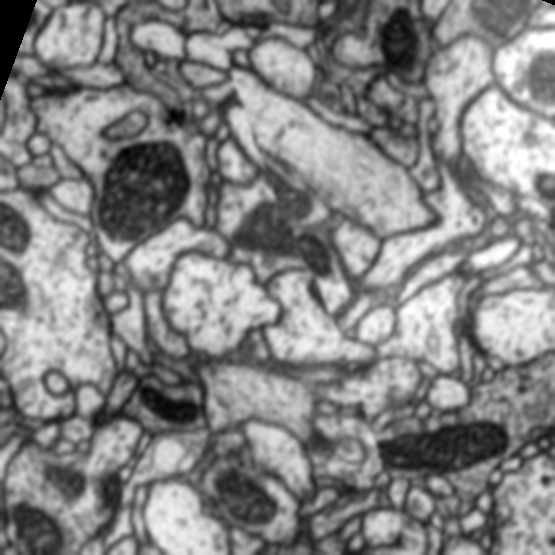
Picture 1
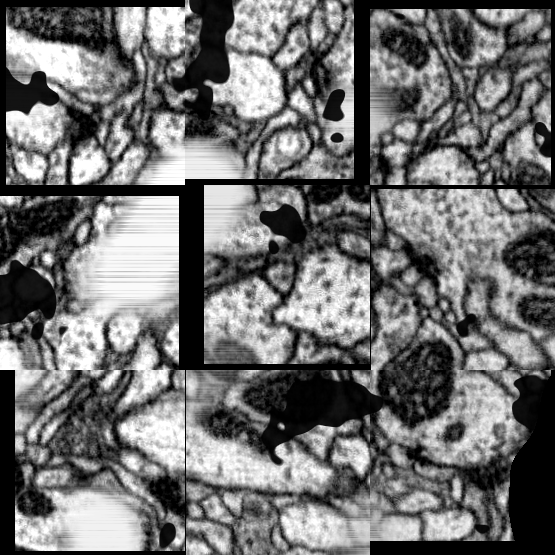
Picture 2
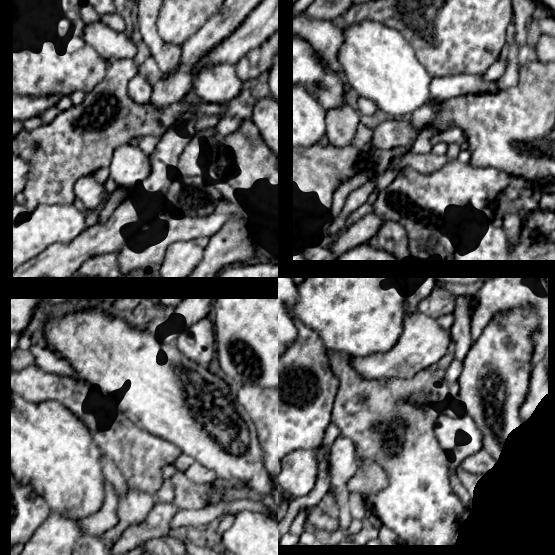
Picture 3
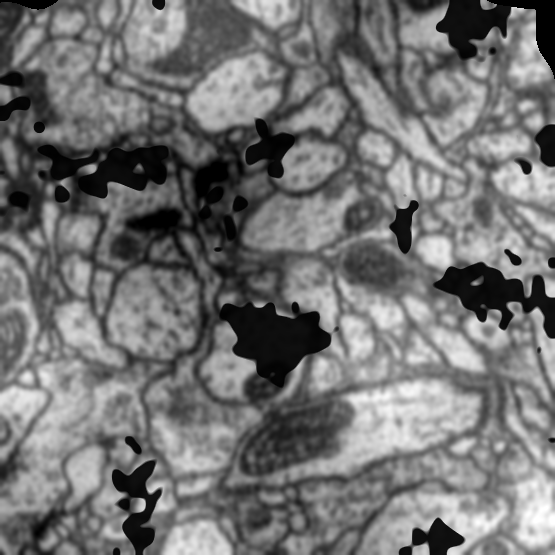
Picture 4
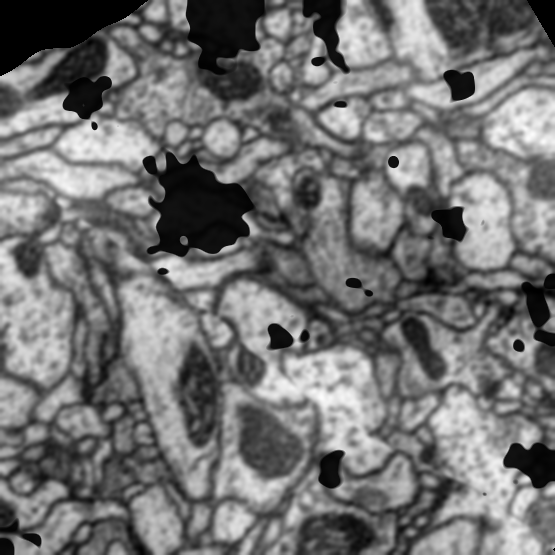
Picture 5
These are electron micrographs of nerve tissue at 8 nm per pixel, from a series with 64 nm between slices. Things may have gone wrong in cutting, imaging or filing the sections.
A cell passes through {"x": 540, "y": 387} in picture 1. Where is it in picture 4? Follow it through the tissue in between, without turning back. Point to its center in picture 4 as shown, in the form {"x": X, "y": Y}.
{"x": 484, "y": 239}

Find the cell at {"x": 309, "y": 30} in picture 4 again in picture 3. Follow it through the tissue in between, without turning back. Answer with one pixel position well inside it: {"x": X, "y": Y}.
{"x": 333, "y": 2}

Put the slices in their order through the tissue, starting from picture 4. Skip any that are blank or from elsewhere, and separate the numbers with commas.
4, 3, 5, 2, 1

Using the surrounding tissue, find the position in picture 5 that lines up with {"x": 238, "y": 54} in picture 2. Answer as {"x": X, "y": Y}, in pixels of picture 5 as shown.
{"x": 508, "y": 219}

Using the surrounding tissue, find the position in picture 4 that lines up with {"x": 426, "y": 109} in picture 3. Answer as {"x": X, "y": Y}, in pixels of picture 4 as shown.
{"x": 175, "y": 120}

